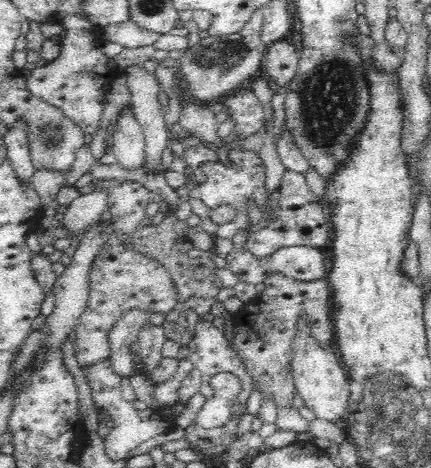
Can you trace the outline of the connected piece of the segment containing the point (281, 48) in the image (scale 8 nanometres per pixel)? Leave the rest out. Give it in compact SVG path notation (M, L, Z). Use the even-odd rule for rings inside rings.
M287 39L274 42L265 50L262 74L272 78L274 84L284 88L296 74L300 55Z

